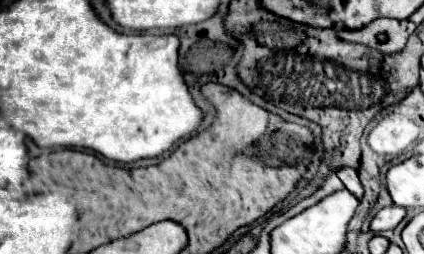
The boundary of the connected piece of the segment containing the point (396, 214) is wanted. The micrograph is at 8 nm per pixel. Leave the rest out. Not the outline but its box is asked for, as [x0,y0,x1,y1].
[370,206,406,232]

